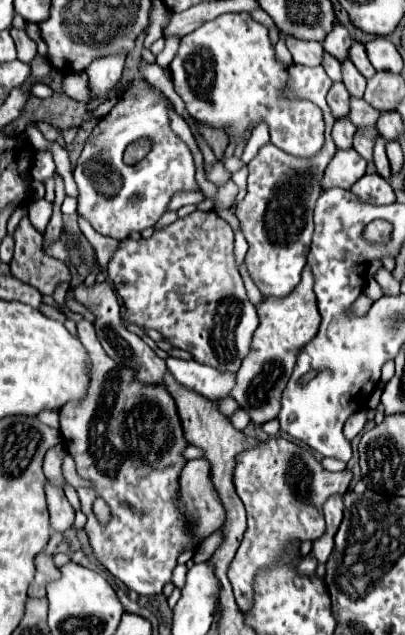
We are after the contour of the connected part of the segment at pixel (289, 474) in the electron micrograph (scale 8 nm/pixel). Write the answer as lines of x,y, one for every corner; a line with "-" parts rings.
271,438
261,442
257,448
237,456
235,488
237,496
245,504
249,526
229,566
229,580
235,602
241,610
249,610
251,606
255,574
275,562
283,546
295,542
293,538
299,542
313,542
325,534
323,504
329,494
349,490
351,478
351,470
327,472
309,450
303,450
283,438

